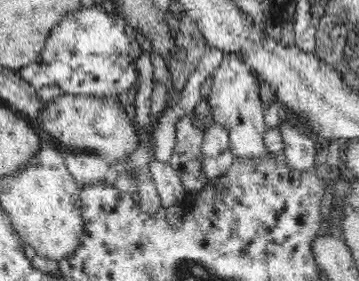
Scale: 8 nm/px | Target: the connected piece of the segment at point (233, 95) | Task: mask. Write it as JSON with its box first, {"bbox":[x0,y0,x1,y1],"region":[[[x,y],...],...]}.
{"bbox":[208,54,272,159],"region":[[[225,54],[222,63],[213,72],[213,85],[208,96],[212,122],[226,126],[230,133],[230,147],[234,157],[242,159],[261,159],[272,155],[266,150],[264,133],[269,128],[264,123],[265,105],[260,99],[260,87],[254,69],[246,66],[242,54]]]}

